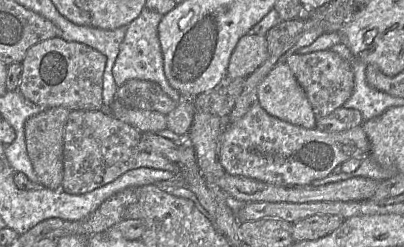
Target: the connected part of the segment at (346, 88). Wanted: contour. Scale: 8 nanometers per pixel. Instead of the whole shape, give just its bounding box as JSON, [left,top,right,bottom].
[285,49,354,121]

